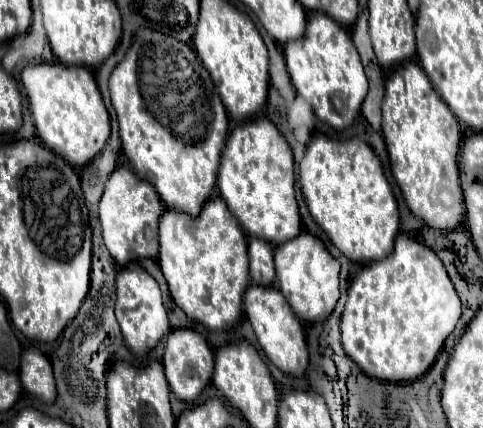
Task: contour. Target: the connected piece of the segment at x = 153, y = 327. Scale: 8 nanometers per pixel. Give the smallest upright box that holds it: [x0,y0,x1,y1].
[116,262,170,356]

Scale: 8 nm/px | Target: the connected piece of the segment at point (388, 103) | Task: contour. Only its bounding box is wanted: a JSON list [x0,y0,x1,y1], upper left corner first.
[382,62,464,230]

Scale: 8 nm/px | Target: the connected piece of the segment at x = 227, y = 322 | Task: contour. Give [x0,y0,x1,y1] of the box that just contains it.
[158,196,248,326]

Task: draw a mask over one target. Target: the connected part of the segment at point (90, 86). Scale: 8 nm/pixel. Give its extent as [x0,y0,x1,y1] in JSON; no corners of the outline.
[22,62,110,166]

